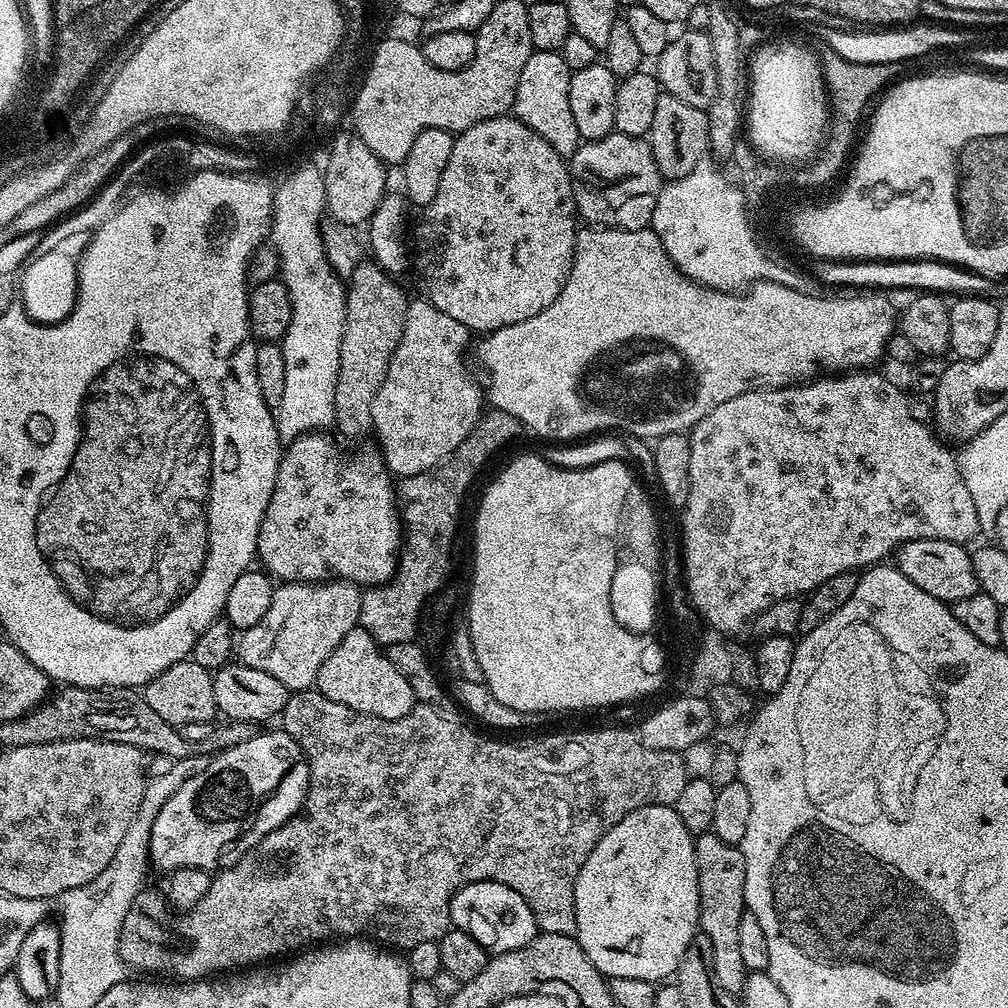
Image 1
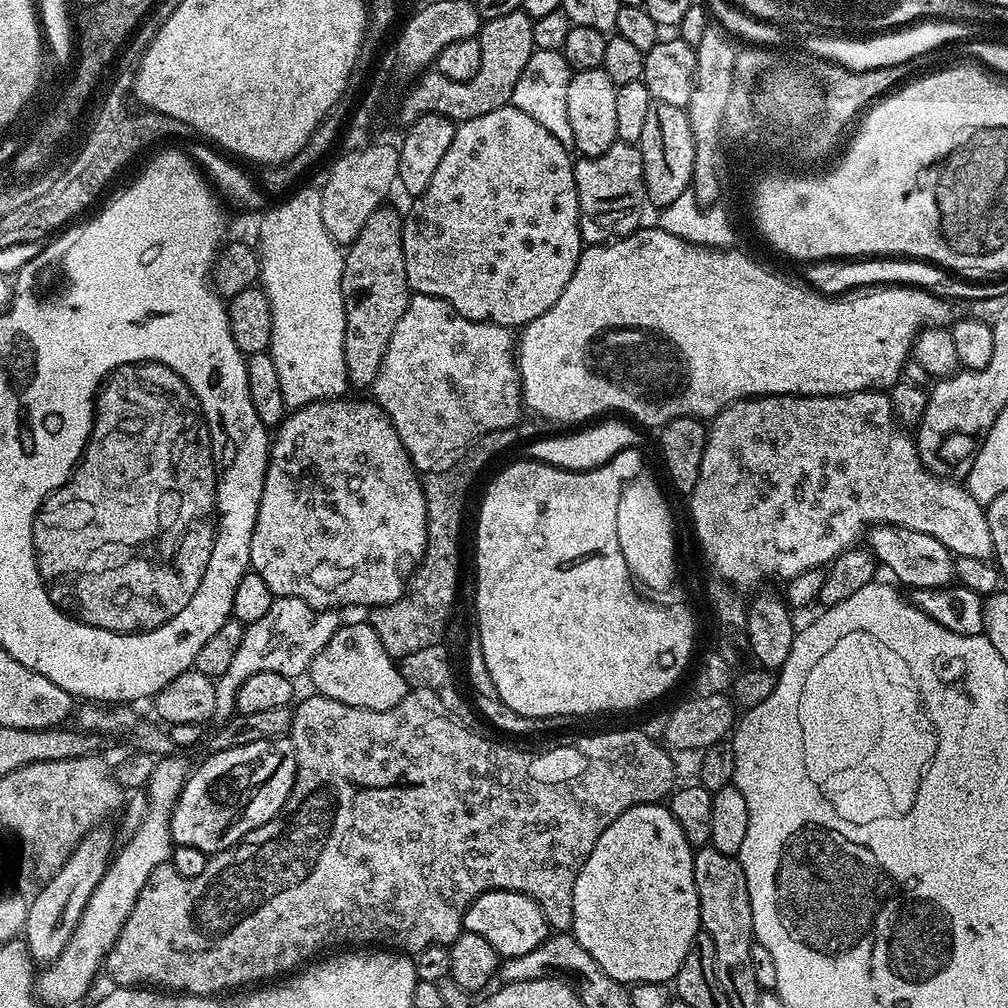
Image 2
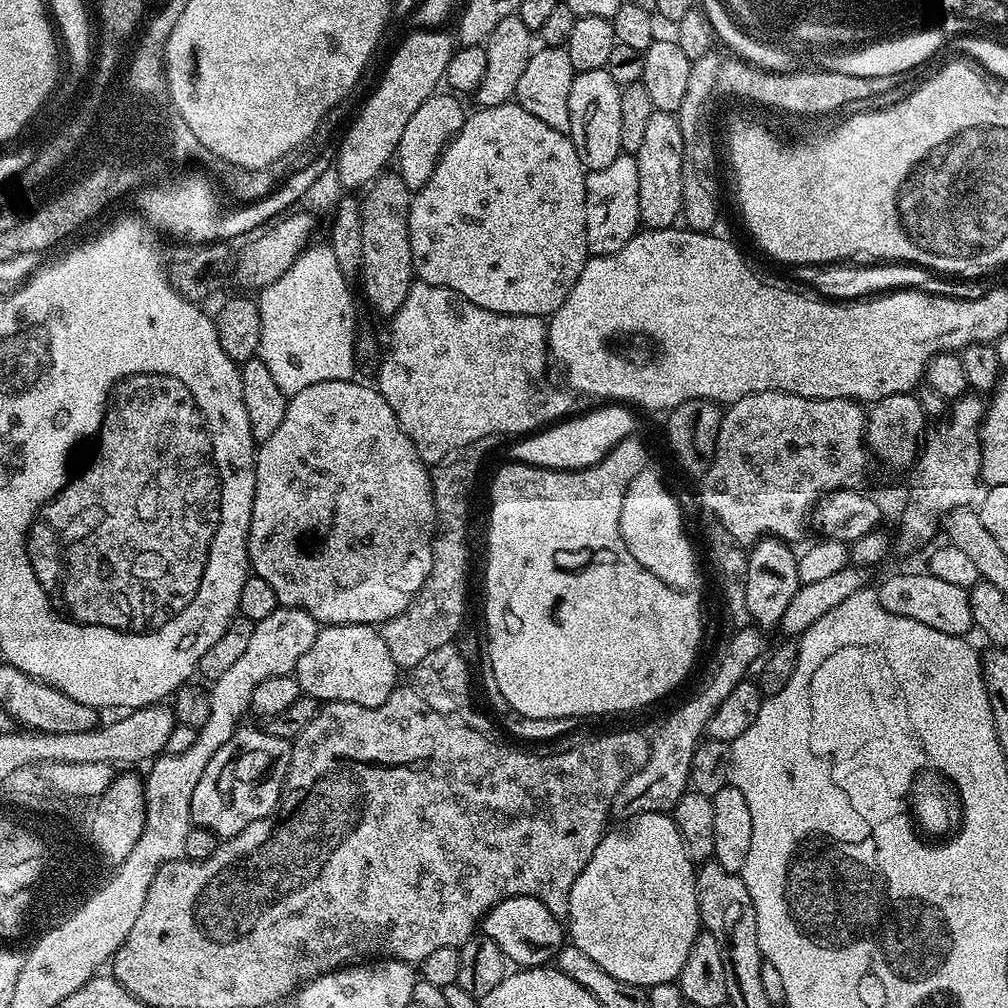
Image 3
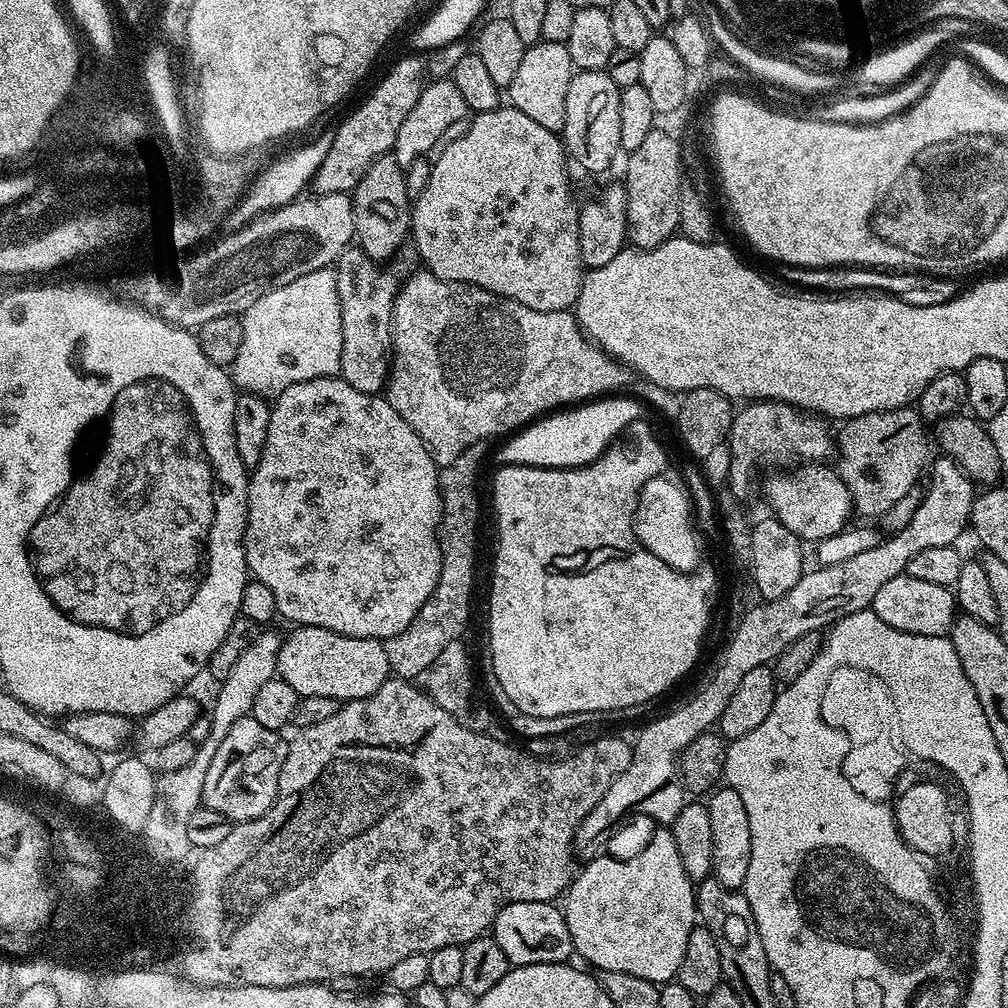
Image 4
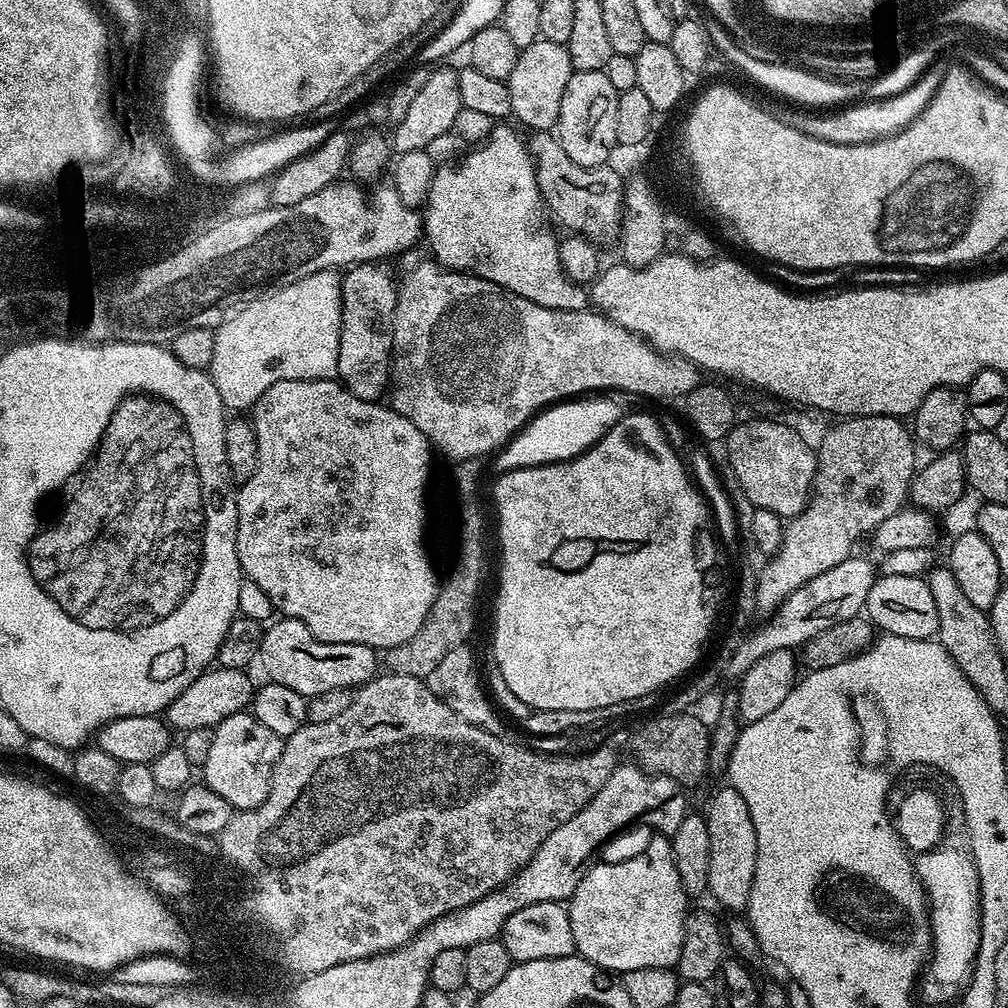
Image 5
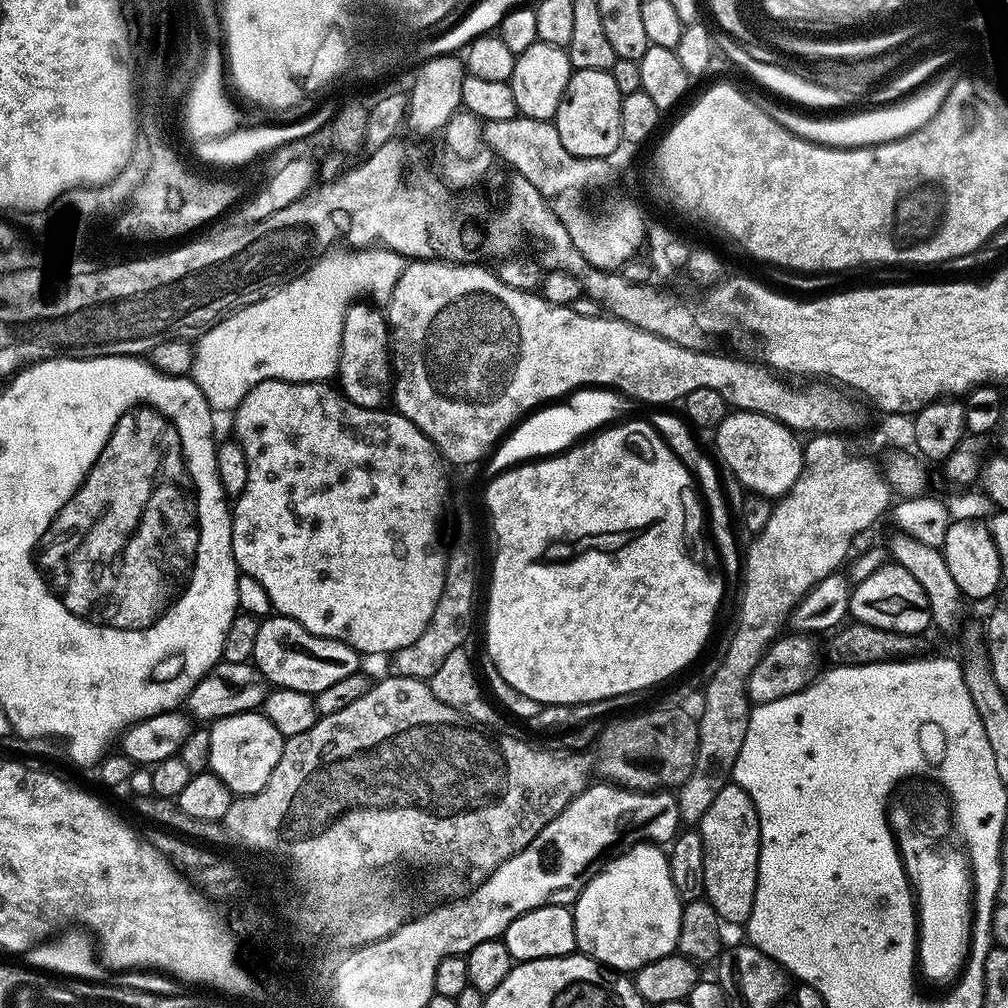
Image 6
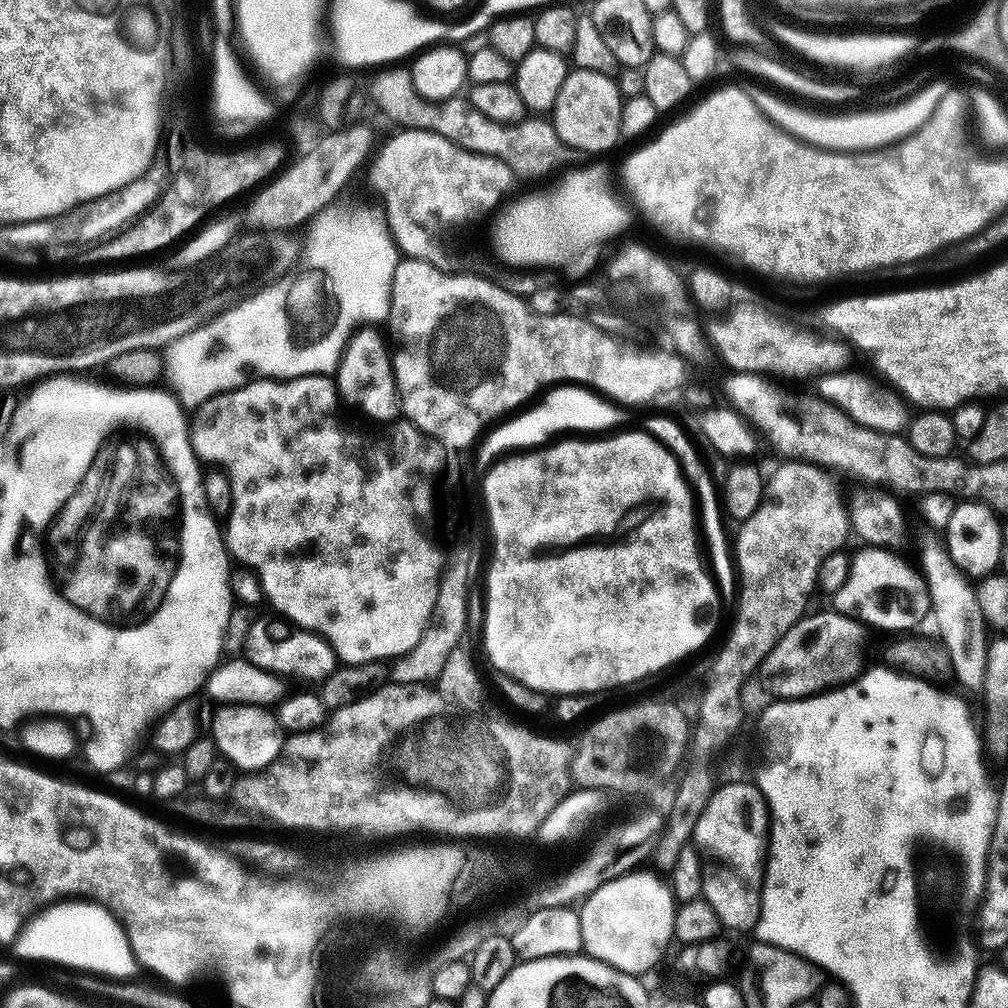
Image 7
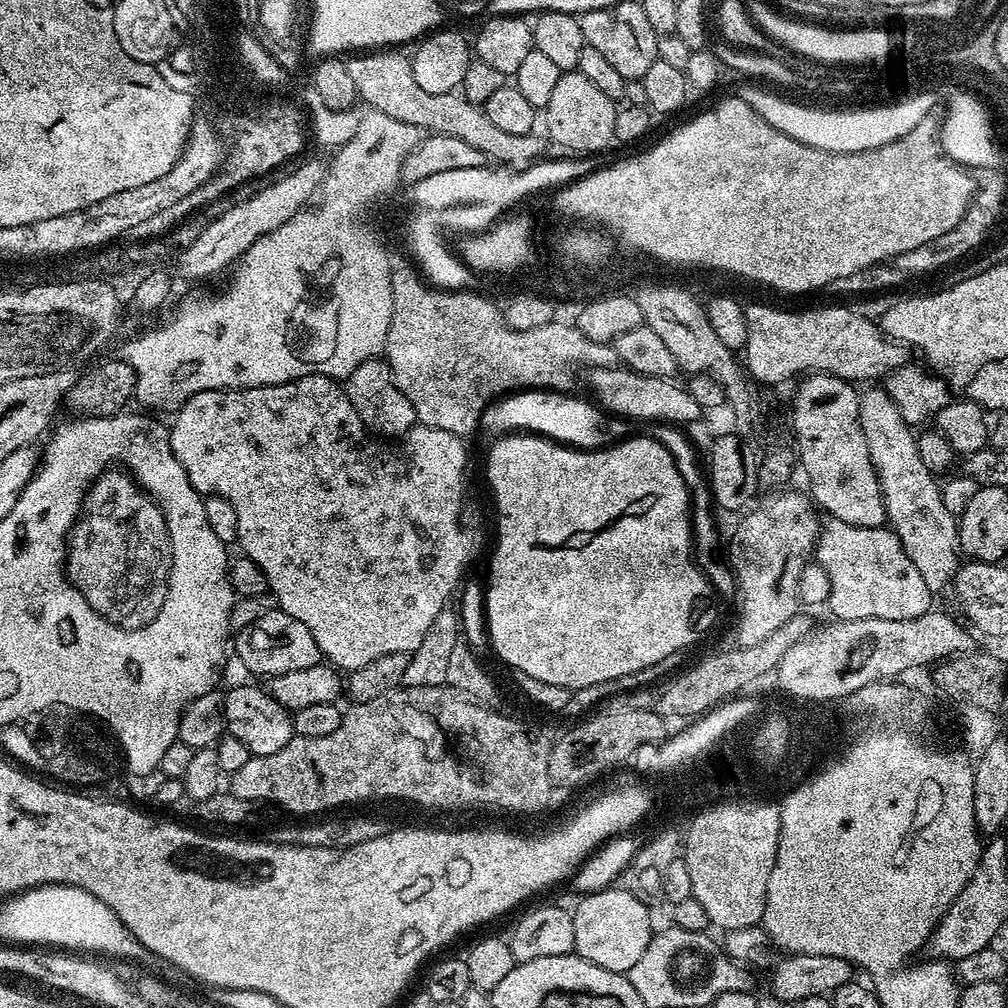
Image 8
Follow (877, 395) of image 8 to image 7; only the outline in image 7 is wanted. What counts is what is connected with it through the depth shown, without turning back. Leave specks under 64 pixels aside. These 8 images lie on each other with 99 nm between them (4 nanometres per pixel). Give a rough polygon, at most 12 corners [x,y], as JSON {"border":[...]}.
{"border":[[926,537],[918,571],[955,679],[983,685],[990,629],[973,581]]}

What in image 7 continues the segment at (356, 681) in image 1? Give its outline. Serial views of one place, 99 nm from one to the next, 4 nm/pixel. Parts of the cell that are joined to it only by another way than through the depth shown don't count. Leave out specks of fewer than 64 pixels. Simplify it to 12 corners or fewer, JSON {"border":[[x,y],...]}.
{"border":[[257,615],[243,655],[275,676],[322,682],[338,667],[322,637]]}

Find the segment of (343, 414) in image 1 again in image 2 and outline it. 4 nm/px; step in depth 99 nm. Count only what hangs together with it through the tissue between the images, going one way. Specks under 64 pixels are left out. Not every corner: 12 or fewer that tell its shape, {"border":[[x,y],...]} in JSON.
{"border":[[401,213],[344,252],[346,370],[371,389],[410,289]]}

